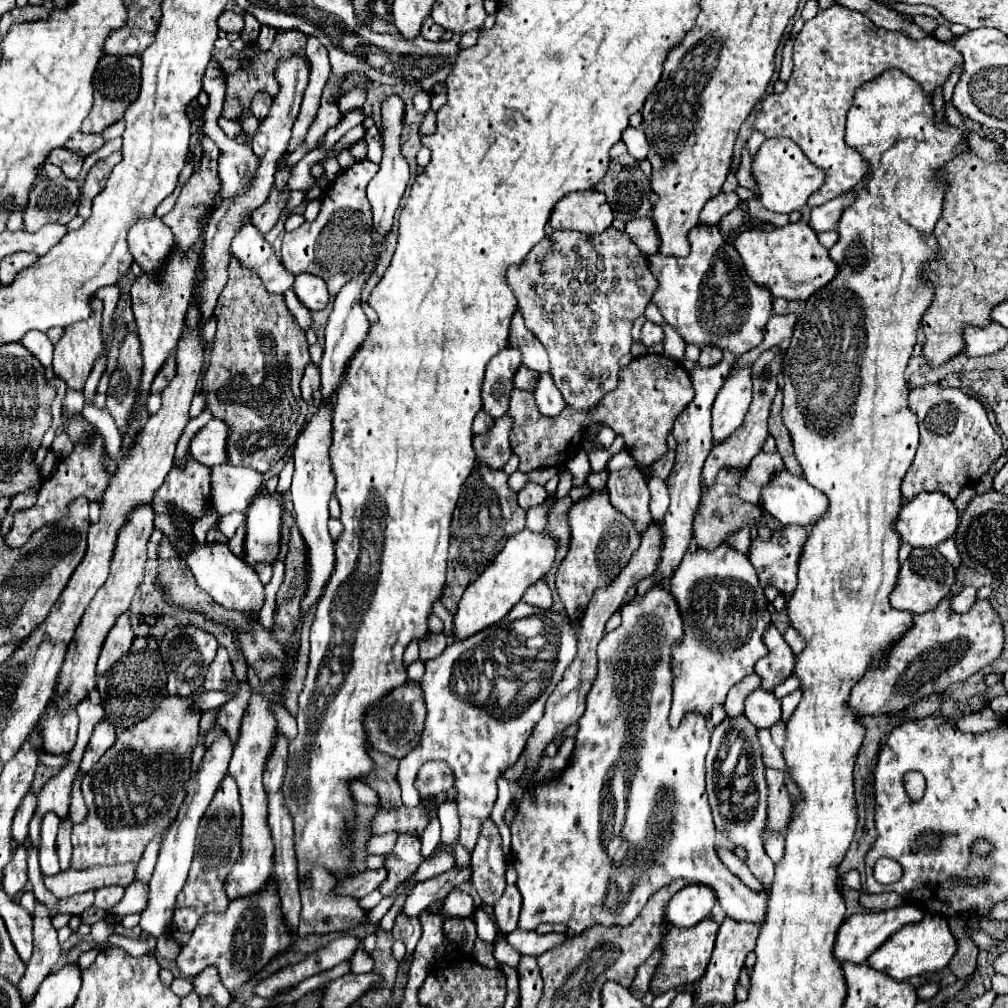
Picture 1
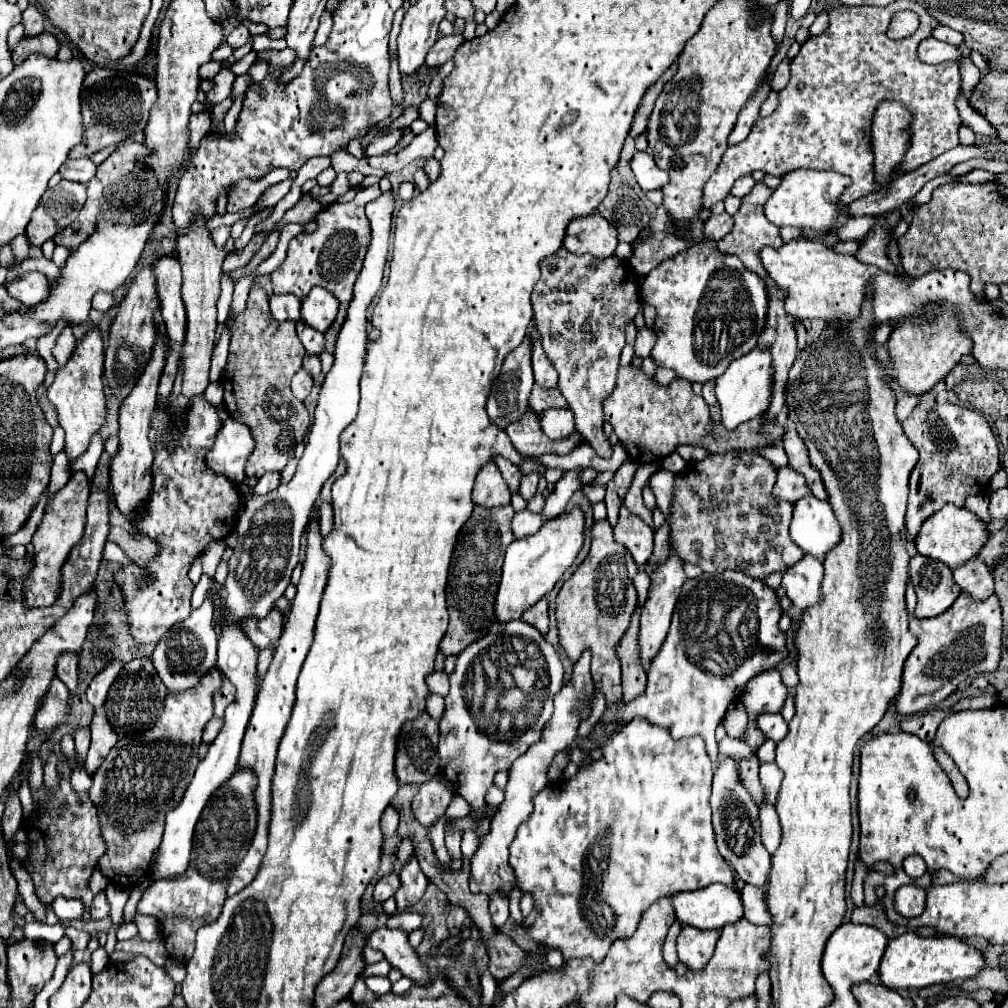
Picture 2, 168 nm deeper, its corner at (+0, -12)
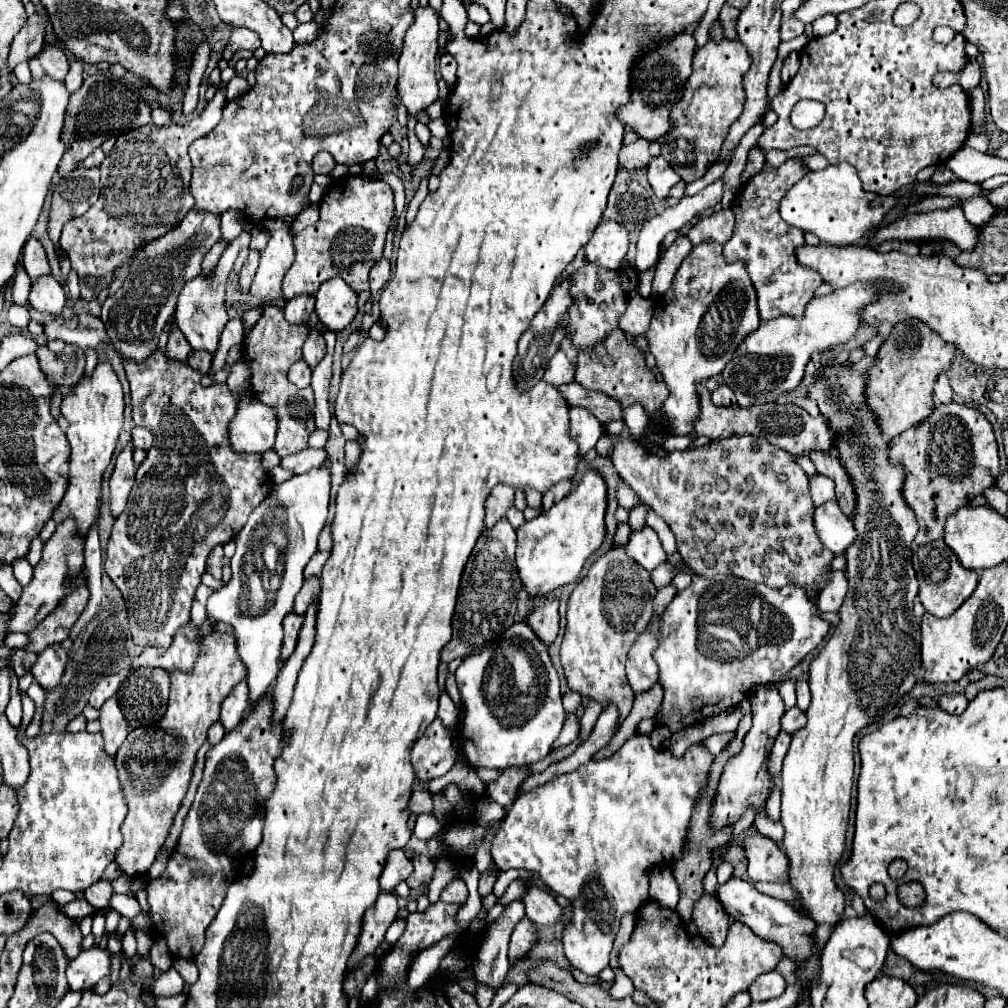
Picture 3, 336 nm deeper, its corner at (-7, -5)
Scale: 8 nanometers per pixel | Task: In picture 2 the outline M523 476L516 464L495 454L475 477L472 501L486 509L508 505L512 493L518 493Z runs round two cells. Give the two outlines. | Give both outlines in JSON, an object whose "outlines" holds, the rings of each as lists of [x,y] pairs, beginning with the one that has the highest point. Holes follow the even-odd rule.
{"outlines":[[[[496,454],[492,457],[492,461],[495,462],[495,465],[500,470],[506,485],[509,485],[511,493],[518,493],[518,489],[520,489],[520,481],[524,474],[518,470],[517,465],[513,464],[508,458]]],[[[494,461],[487,462],[475,477],[472,501],[474,504],[494,509],[508,505],[511,502],[511,489]]]]}

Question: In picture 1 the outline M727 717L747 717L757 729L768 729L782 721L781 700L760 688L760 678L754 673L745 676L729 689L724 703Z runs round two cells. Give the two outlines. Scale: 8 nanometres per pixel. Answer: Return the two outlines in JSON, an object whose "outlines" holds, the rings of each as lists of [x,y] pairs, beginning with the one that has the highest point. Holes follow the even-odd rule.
{"outlines":[[[[754,673],[745,676],[737,685],[733,685],[729,689],[724,703],[724,709],[727,717],[737,719],[742,717],[745,711],[745,699],[753,691],[758,690],[760,687],[760,678]]],[[[759,687],[745,699],[744,717],[757,729],[768,729],[782,721],[781,700]]]]}

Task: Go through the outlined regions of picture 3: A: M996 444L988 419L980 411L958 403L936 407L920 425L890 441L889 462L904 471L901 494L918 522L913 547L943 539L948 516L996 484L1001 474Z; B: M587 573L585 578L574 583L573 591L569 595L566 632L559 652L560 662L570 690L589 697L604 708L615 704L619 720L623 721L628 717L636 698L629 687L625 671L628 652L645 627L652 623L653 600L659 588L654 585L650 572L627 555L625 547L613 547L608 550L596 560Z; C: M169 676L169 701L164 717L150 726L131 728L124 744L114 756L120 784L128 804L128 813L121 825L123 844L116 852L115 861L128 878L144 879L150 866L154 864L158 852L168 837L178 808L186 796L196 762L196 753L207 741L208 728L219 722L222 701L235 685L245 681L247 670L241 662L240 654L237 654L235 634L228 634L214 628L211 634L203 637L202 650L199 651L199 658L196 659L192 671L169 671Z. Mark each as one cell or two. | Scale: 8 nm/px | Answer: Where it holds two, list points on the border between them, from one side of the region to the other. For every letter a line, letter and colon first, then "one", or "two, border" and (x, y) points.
A: one
B: one
C: one

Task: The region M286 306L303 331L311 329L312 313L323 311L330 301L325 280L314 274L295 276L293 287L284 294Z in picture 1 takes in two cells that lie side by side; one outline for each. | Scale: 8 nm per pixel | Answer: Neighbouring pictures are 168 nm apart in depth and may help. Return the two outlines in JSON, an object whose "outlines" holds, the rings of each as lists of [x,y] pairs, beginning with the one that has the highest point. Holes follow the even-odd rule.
{"outlines":[[[[303,273],[295,276],[292,289],[312,313],[323,311],[330,301],[330,293],[325,280],[314,274]]],[[[293,289],[285,292],[284,300],[289,312],[291,312],[291,315],[295,317],[295,320],[299,323],[300,328],[302,328],[303,331],[311,329],[312,312],[308,310],[301,301],[299,301],[299,298],[297,298]]]]}

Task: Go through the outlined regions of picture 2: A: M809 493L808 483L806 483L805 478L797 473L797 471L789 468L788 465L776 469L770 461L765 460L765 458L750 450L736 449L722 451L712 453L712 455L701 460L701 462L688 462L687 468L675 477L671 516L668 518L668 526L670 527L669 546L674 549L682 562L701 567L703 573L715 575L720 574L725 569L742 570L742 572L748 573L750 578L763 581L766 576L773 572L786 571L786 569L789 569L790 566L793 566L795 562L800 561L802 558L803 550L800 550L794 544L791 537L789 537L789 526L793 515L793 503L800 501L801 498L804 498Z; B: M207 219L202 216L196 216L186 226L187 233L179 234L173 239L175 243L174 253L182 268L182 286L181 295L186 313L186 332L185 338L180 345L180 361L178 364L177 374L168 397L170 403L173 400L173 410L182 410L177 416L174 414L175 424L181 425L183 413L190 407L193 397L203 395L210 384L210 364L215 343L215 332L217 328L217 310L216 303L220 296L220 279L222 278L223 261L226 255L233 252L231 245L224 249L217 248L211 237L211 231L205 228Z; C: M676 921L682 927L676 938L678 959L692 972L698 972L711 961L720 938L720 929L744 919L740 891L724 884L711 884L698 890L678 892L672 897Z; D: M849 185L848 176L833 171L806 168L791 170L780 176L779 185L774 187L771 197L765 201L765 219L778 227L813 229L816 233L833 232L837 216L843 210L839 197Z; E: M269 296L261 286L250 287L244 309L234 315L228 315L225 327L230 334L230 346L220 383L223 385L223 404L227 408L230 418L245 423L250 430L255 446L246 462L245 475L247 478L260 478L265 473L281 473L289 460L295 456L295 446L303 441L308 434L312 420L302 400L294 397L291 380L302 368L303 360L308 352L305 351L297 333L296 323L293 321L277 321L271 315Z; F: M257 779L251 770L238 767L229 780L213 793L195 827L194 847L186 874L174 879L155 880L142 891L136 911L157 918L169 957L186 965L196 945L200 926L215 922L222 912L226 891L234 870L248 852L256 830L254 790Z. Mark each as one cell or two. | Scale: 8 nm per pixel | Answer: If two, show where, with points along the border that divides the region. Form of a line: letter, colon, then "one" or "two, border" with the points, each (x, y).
A: two, border (776, 469), (771, 492), (778, 498), (792, 503)
B: one
C: two, border (681, 926), (690, 925), (698, 929), (719, 929)
D: one
E: one
F: one

